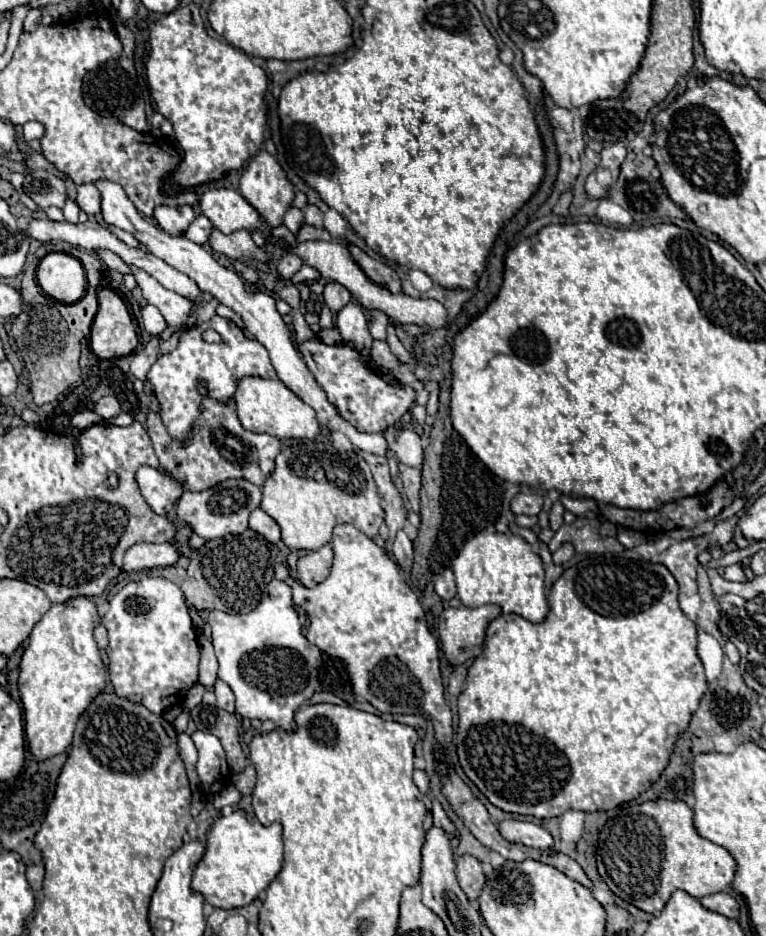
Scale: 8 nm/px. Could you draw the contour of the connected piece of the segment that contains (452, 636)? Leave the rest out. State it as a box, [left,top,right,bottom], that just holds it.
[438,604,500,666]

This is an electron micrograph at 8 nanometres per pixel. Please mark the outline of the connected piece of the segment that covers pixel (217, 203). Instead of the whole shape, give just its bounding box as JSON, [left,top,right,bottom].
[200,188,266,234]

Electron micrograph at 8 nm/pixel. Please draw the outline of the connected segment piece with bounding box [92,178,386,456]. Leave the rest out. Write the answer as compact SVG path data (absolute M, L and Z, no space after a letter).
M100 178L100 180L92 182L92 184L100 190L102 216L104 216L104 222L106 222L106 224L118 226L118 228L122 228L122 230L134 234L134 238L136 238L148 252L152 252L154 256L162 258L162 260L164 260L166 264L170 264L172 268L176 268L176 270L184 272L186 276L190 276L190 278L200 286L202 292L212 294L220 304L232 308L234 312L238 312L238 314L242 316L242 320L244 320L244 324L246 324L246 330L248 330L260 344L264 344L266 350L270 352L270 360L272 360L272 366L274 366L278 378L280 378L300 400L304 400L310 408L314 408L316 418L318 418L320 424L328 426L332 432L342 432L342 434L346 434L346 438L352 442L352 446L354 446L356 450L364 450L364 452L370 452L370 454L374 454L374 456L386 456L386 440L382 438L382 434L366 434L366 432L356 430L346 418L340 416L338 408L328 400L324 388L318 386L318 382L314 380L314 376L312 376L310 370L306 368L306 364L304 364L300 352L296 350L296 346L294 346L294 342L292 342L292 338L290 338L290 330L286 328L282 316L278 314L272 296L268 296L268 294L264 294L264 292L254 292L254 294L248 292L248 290L244 288L244 284L242 284L240 274L234 272L234 270L228 270L228 268L220 266L204 246L198 246L198 244L194 244L194 242L182 238L182 236L170 236L170 234L166 234L156 222L152 222L150 218L142 216L142 214L134 208L132 200L126 196L124 188L122 188L118 182L108 180L108 178Z

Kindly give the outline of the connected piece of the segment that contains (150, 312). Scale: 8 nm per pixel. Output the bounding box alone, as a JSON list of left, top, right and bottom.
[140,304,166,336]

